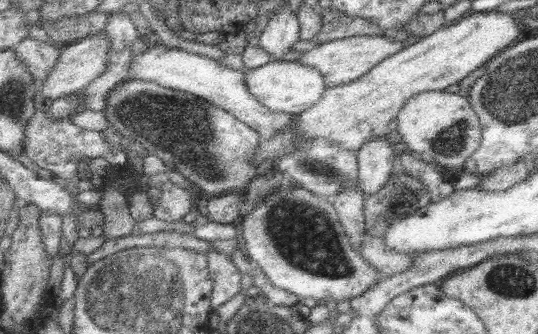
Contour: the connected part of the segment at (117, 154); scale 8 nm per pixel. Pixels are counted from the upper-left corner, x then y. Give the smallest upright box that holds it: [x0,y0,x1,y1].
[23,107,128,181]

